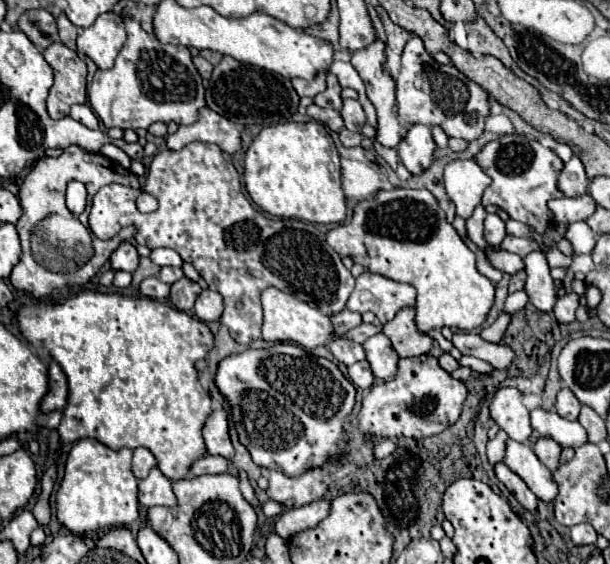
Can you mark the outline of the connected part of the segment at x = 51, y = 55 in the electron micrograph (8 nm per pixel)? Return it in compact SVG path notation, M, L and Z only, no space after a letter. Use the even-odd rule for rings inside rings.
M59 41L43 49L43 57L55 73L55 83L49 89L49 97L47 97L49 117L51 119L67 117L73 103L87 101L87 93L85 93L87 67L77 57L75 51L71 51Z

